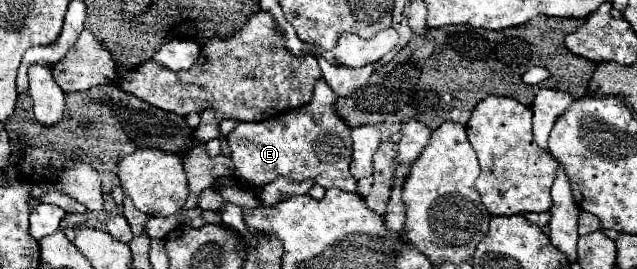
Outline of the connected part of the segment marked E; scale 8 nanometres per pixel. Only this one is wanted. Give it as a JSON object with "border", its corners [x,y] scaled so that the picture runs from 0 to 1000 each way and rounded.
{"border":[[[507,286],[495,309],[495,346],[485,390],[473,405],[451,413],[447,428],[429,435],[422,450],[407,450],[407,457],[375,457],[369,487],[356,509],[363,539],[363,591],[367,610],[367,658],[374,673],[397,691],[413,691],[427,677],[438,654],[454,654],[463,673],[479,673],[479,665],[495,665],[507,703],[529,695],[538,710],[560,710],[560,665],[548,643],[548,606],[551,606],[551,561],[554,561],[554,524],[551,524],[551,480],[526,428],[526,375],[529,353],[526,338],[507,301]]]}

